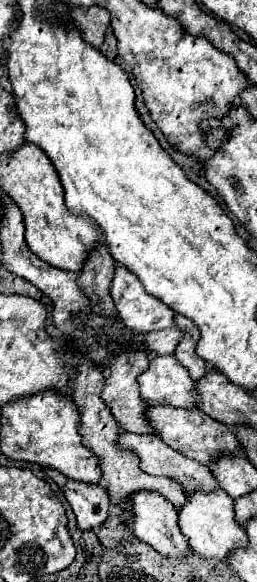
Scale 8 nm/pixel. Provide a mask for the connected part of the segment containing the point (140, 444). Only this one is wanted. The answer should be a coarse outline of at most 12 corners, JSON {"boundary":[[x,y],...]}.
{"boundary":[[120,432],[122,450],[150,476],[186,490],[214,490],[208,466],[164,444],[160,436]]}

